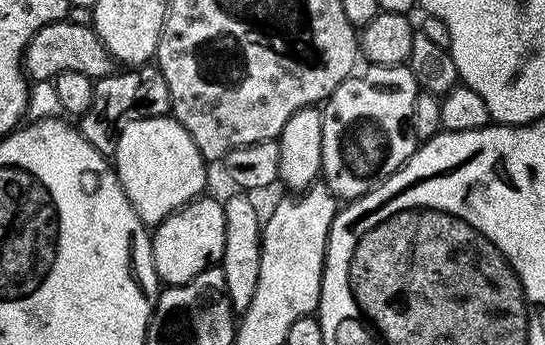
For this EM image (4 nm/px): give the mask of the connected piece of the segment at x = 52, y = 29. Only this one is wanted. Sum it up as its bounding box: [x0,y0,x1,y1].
[23,18,113,81]

